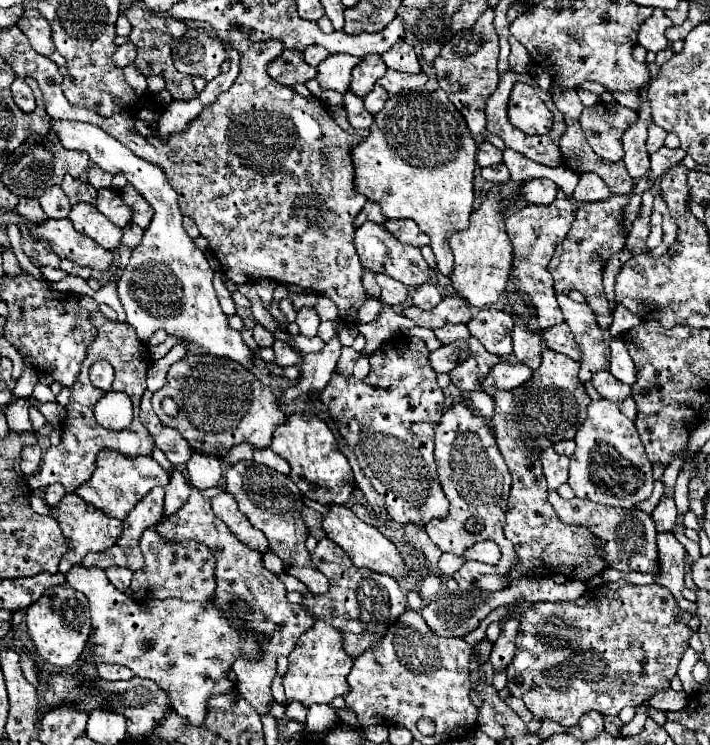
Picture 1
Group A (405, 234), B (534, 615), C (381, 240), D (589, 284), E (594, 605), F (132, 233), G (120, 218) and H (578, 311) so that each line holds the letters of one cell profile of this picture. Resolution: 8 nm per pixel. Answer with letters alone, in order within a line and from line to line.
A
B E
C
D
F
G
H

